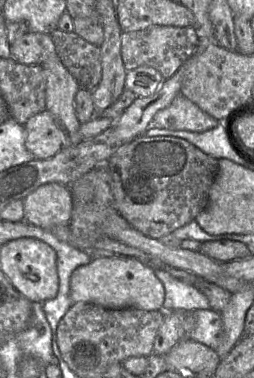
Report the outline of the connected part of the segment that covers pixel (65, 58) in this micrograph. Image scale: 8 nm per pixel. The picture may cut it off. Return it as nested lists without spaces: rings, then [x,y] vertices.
[[[53,30],[50,37],[63,66],[81,88],[92,91],[101,79],[101,51],[74,32]]]

